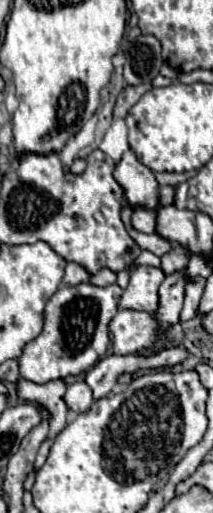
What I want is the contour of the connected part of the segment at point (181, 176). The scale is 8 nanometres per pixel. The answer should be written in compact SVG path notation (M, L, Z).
M155 173L155 179L159 183L159 187L163 185L173 185L177 187L181 181L185 181L189 175L187 173Z

